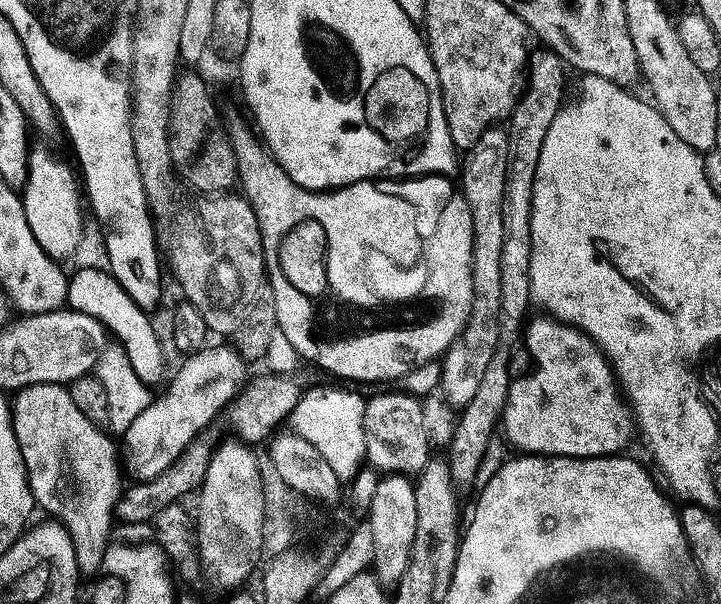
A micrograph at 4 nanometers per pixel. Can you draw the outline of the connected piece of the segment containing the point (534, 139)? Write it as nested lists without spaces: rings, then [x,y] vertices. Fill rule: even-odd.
[[[541,48],[542,50],[536,52],[533,51],[529,57],[528,67],[528,85],[523,95],[523,98],[517,104],[517,108],[512,115],[512,123],[514,122],[514,130],[516,132],[516,138],[514,140],[514,155],[513,163],[517,166],[522,166],[525,171],[537,172],[537,166],[540,164],[541,151],[544,148],[545,139],[548,136],[549,128],[556,120],[557,114],[562,110],[564,101],[564,74],[566,66],[560,56],[555,52]]]

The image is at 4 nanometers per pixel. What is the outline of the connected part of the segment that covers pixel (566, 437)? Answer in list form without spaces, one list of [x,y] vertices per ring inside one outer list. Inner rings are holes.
[[[555,318],[543,319],[534,322],[532,320],[526,328],[526,344],[528,340],[528,352],[536,359],[537,372],[532,372],[529,376],[522,377],[521,380],[519,377],[512,381],[512,388],[509,391],[509,398],[505,404],[502,419],[502,432],[504,430],[505,433],[503,432],[503,435],[506,437],[507,443],[512,448],[513,446],[516,447],[517,453],[530,456],[569,456],[575,460],[600,460],[603,456],[621,455],[625,451],[624,447],[632,440],[632,432],[634,436],[634,417],[629,405],[626,403],[625,397],[622,395],[621,389],[618,387],[618,377],[608,357],[604,355],[604,352],[597,346],[596,342],[580,331],[580,329],[571,328],[569,324],[561,324]]]

